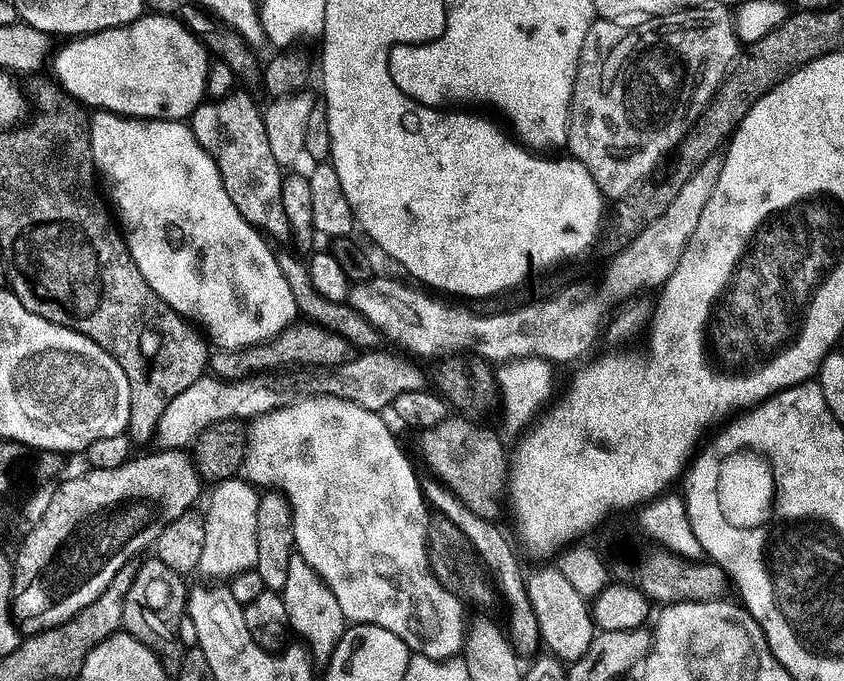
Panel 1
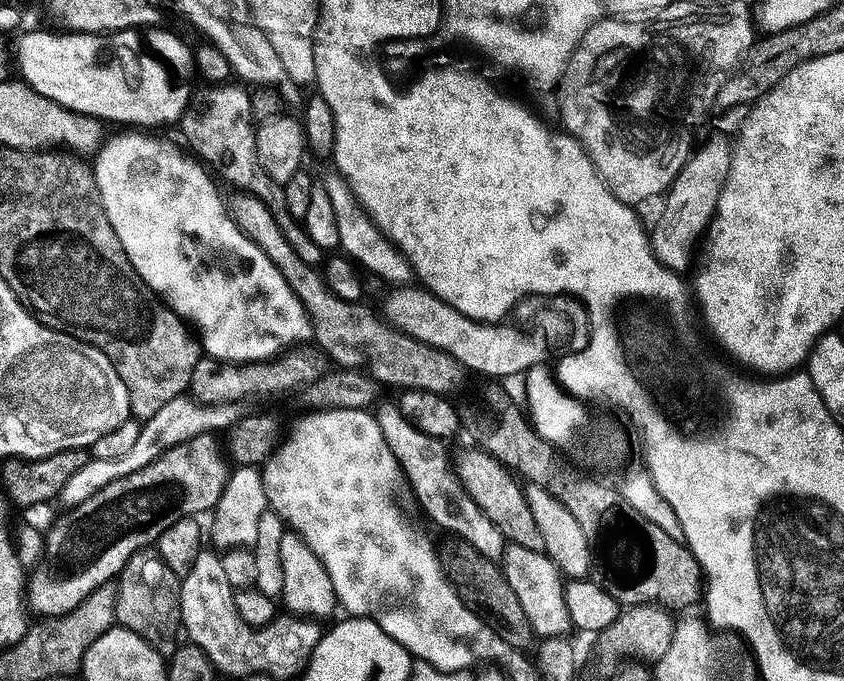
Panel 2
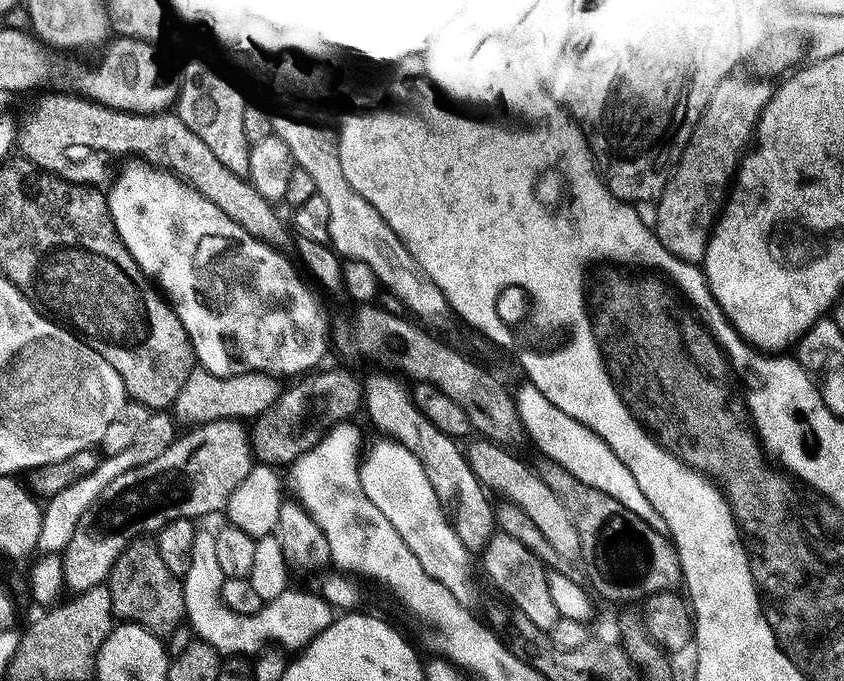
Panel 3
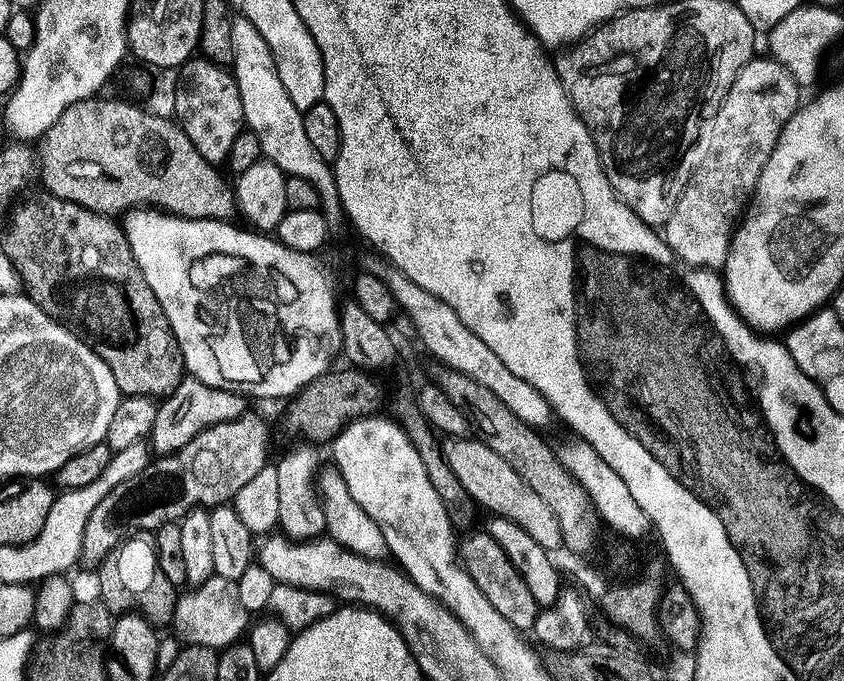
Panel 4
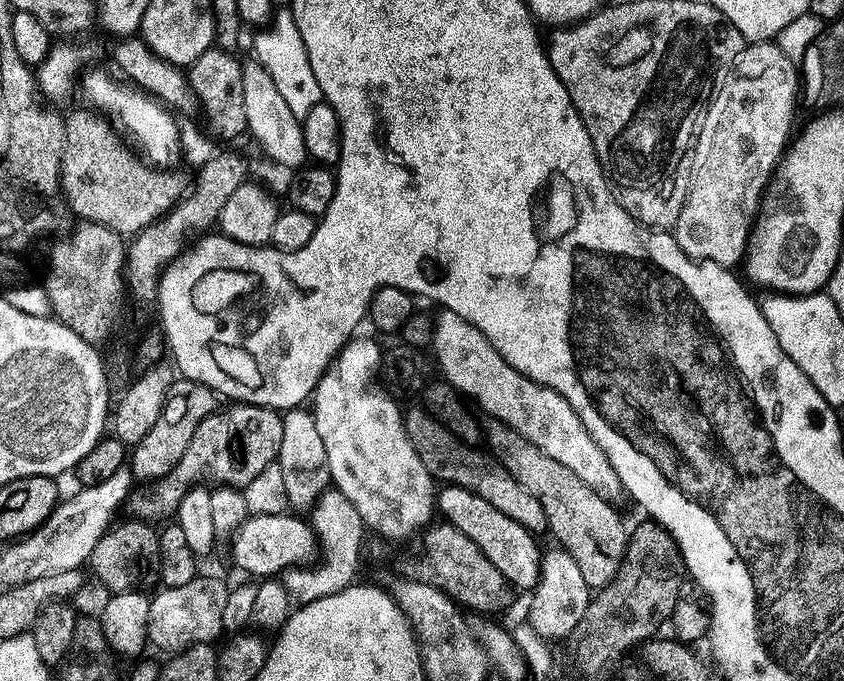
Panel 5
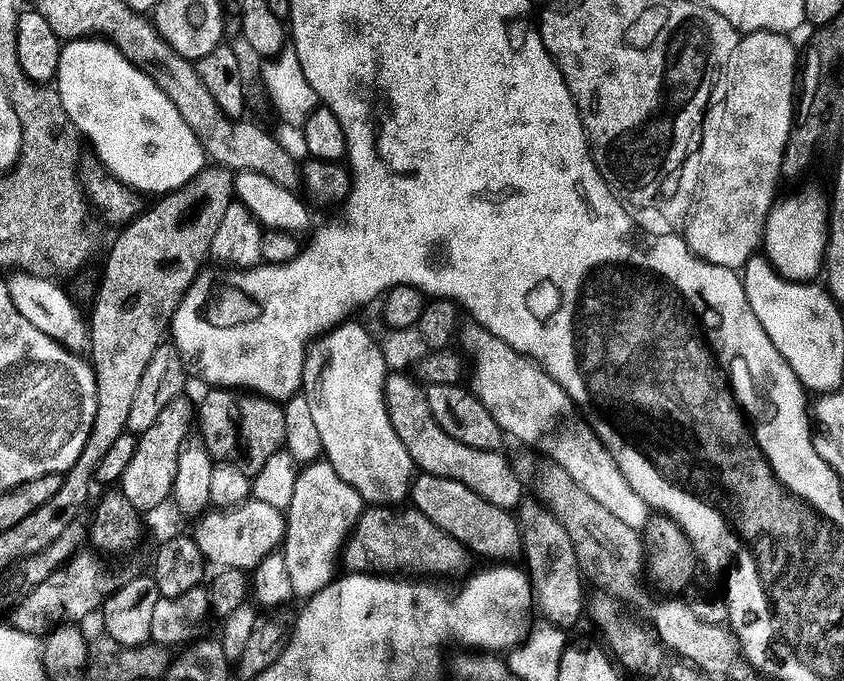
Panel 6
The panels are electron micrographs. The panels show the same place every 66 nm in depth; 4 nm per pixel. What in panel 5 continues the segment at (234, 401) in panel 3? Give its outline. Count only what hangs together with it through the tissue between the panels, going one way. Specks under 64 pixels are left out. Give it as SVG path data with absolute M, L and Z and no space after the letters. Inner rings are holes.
M183 378L177 379L176 385L172 387L172 392L168 396L166 406L162 410L162 418L158 418L154 430L150 430L150 434L146 434L146 438L142 438L142 442L135 445L131 453L130 467L133 477L140 482L155 482L163 476L169 476L178 466L178 462L182 462L186 450L190 450L190 442L194 434L198 434L198 426L202 426L202 422L206 422L206 418L210 418L218 410L216 403L218 403L216 393L211 392L205 384L195 384L193 380Z

